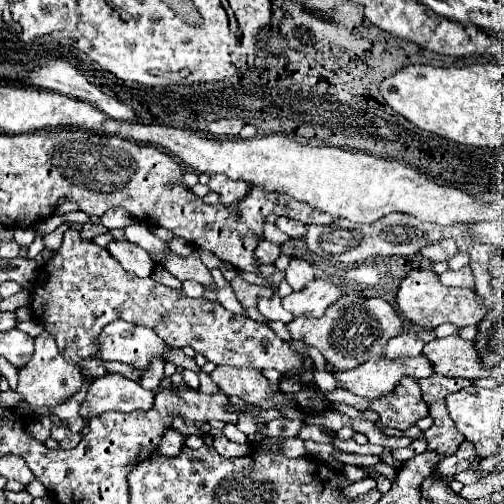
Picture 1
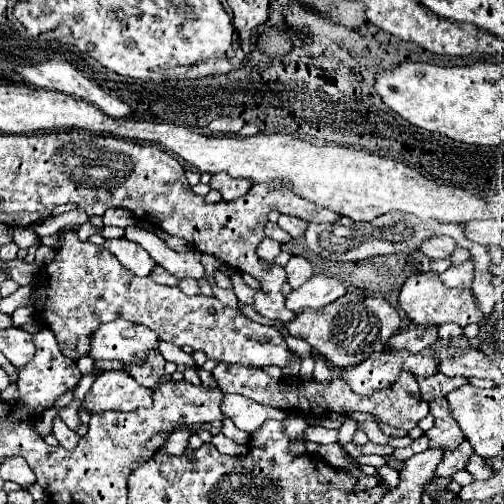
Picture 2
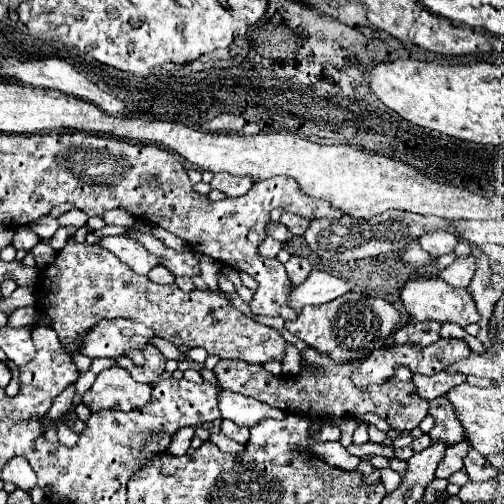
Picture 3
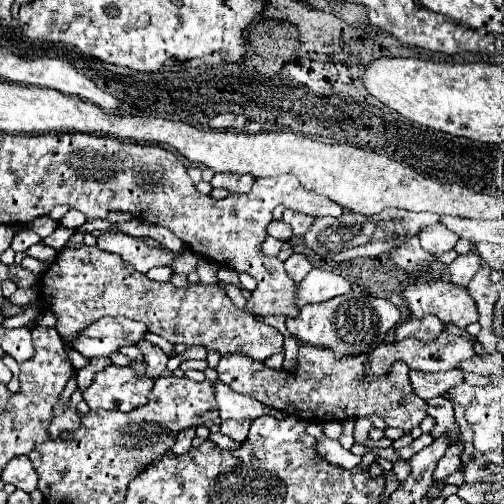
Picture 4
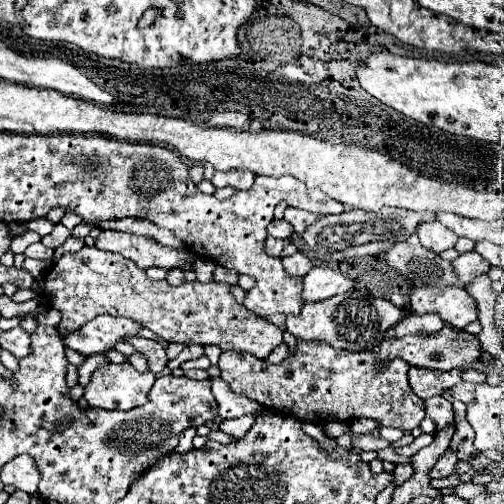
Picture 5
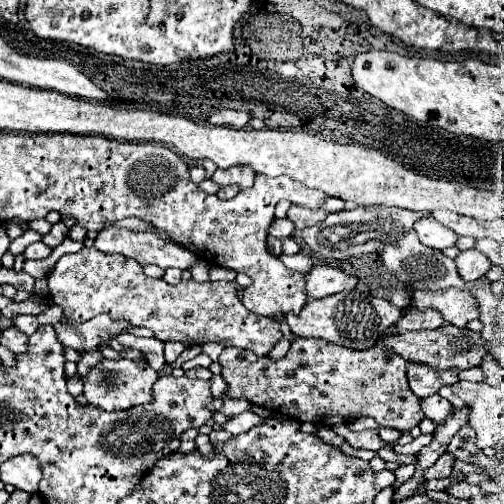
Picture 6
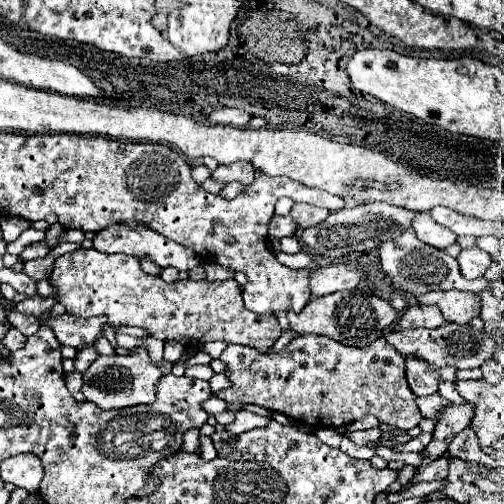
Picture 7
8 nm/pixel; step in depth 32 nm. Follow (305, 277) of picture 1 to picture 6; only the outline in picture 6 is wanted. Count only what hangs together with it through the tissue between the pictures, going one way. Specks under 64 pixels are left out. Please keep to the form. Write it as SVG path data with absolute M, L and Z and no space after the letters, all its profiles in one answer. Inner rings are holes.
M302 252L292 254L292 256L282 254L280 260L282 260L282 264L284 264L290 272L300 272L300 274L308 274L308 272L312 270L312 266L314 266L312 260L310 260L310 256L306 256L306 254L302 254Z

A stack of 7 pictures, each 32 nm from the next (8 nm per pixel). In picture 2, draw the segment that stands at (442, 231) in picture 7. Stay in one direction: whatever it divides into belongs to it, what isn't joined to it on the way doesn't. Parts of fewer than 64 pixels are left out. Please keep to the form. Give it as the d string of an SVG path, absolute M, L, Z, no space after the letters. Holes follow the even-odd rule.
M434 236L420 246L420 252L424 252L424 256L428 256L432 260L448 258L454 254L454 250L456 250L456 242L450 236Z

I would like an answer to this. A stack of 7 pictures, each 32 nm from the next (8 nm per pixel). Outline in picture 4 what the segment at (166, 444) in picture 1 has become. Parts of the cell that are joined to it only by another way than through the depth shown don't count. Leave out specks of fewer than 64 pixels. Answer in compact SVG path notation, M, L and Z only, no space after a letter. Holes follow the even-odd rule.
M188 428L188 430L178 432L178 438L176 438L176 442L174 442L172 452L174 452L174 454L184 454L186 450L190 450L192 438L194 438L194 428Z

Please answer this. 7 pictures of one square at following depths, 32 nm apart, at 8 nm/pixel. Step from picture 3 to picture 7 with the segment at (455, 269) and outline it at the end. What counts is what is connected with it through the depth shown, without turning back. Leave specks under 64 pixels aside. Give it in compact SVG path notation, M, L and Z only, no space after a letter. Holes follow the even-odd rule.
M468 248L468 250L462 250L458 254L458 266L460 266L460 274L466 278L466 280L474 280L474 278L480 278L484 276L484 272L490 268L492 260L486 252L480 252L480 248Z

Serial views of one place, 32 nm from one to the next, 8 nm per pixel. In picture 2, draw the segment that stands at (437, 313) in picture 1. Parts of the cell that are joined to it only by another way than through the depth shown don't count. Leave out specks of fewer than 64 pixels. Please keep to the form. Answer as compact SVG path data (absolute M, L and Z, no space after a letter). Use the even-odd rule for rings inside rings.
M416 272L406 278L406 282L400 288L398 296L400 308L406 312L406 316L414 324L430 324L430 326L440 326L444 322L454 322L458 326L468 326L468 324L478 324L484 320L482 310L476 304L476 298L472 290L468 288L448 288L440 282L436 272Z

